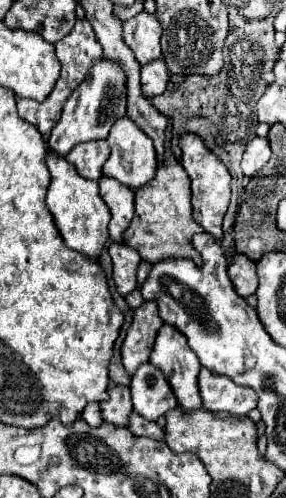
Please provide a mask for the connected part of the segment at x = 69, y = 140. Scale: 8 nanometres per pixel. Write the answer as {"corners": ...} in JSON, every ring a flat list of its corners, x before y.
{"corners":[[101,56,101,62,93,64,93,70,83,78,83,82,73,90,69,100,63,106,61,118,57,126,51,130,47,144,65,156,73,146,87,140,101,140,109,136,109,130,117,118,125,116,125,74,109,62,109,58]]}

